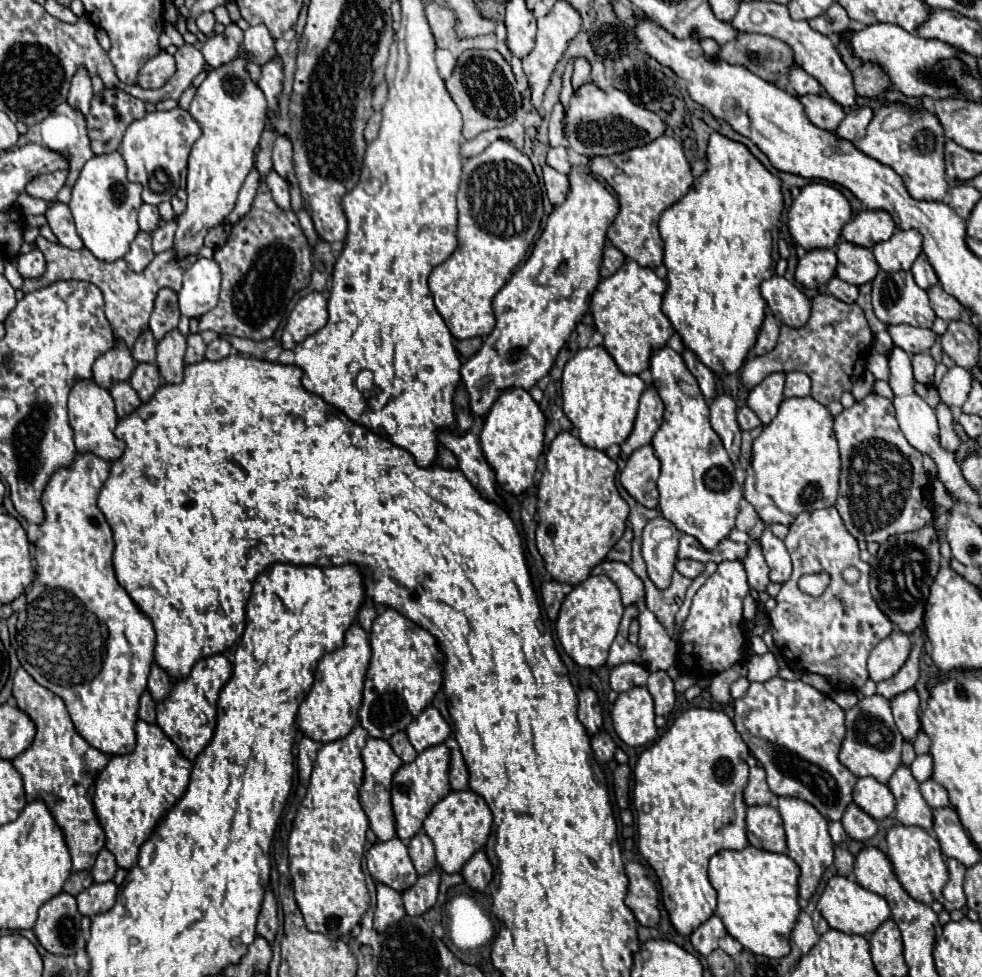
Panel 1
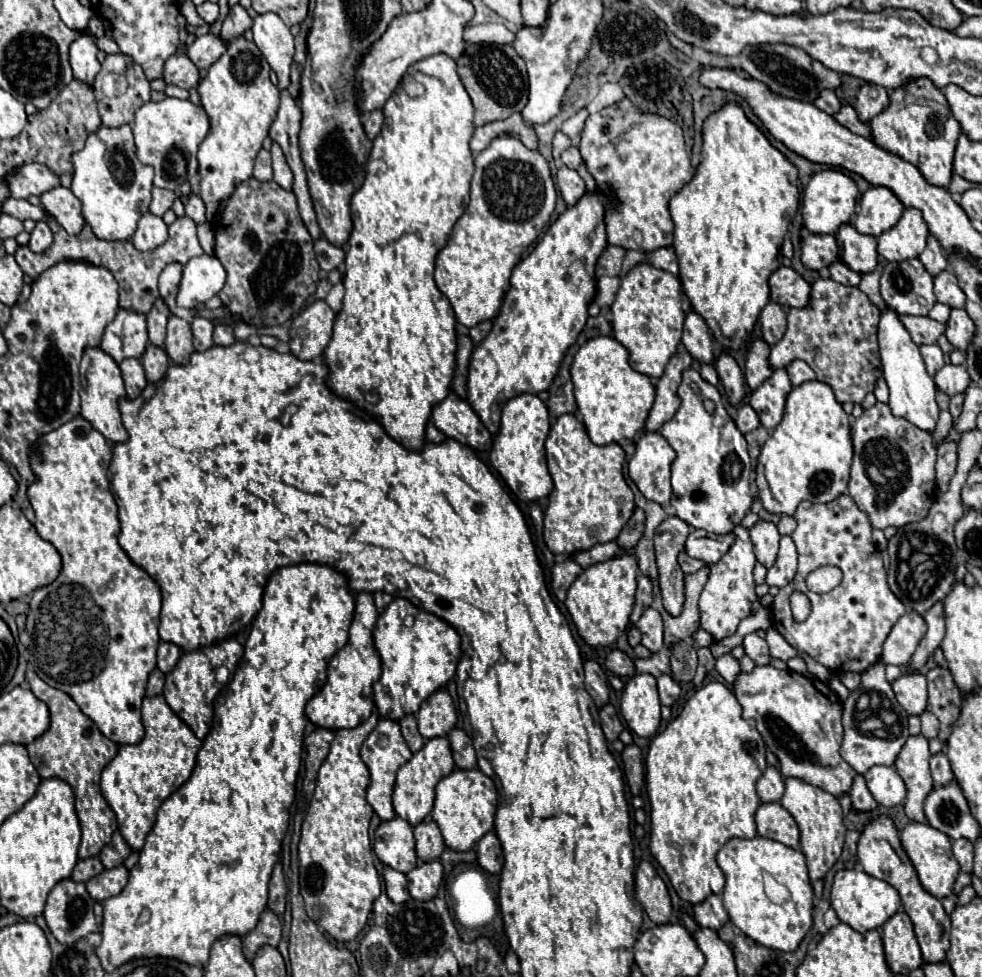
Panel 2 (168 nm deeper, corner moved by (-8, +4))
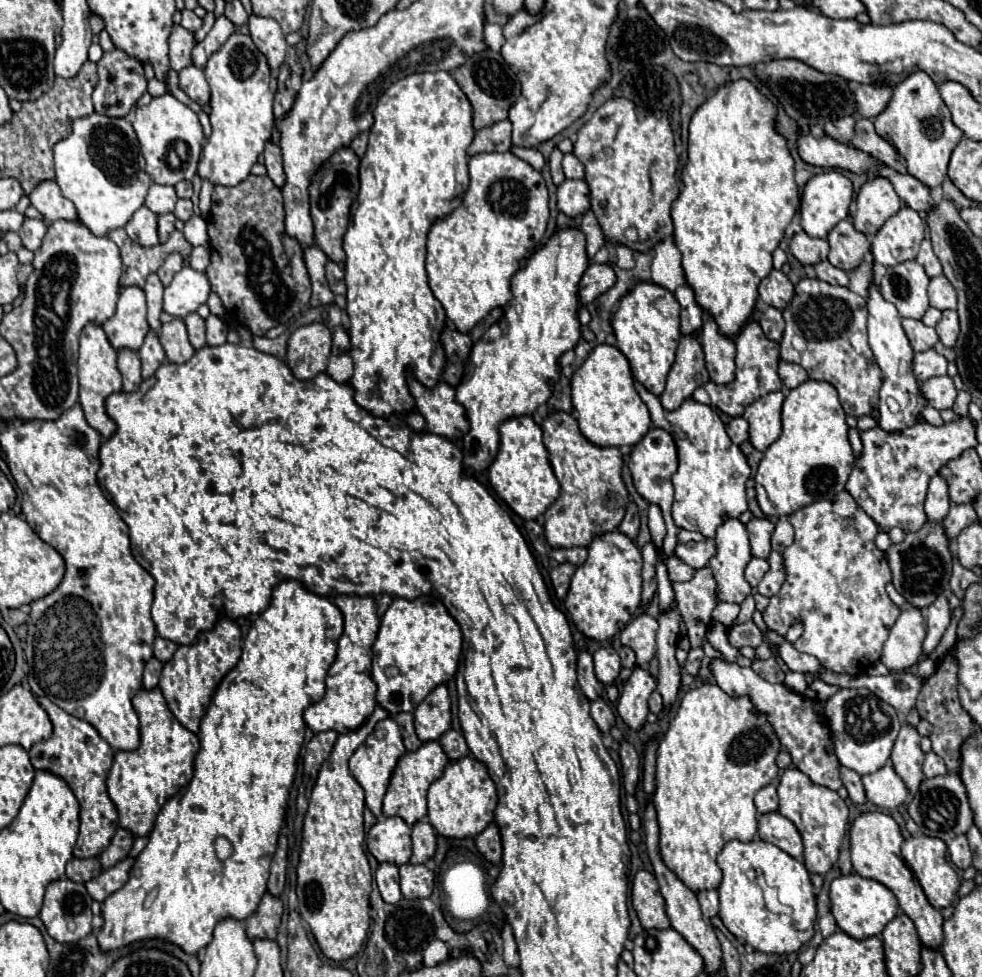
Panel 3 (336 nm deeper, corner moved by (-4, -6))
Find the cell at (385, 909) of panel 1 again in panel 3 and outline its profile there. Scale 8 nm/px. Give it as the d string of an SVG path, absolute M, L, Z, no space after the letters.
M381 864L377 874L375 874L379 892L385 902L393 904L401 900L401 890L399 890L399 870L395 864Z

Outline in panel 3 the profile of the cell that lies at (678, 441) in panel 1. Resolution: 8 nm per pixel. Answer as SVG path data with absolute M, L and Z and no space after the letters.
M635 382L635 388L651 412L653 426L669 432L677 444L679 468L671 478L675 488L673 500L675 526L699 532L705 538L713 540L717 528L721 526L721 522L725 522L725 518L727 520L739 518L743 512L749 510L745 498L745 482L751 470L743 452L739 450L739 446L731 442L725 424L709 404L701 404L693 398L687 398L679 406L679 410L669 412L662 409L659 398L645 386Z

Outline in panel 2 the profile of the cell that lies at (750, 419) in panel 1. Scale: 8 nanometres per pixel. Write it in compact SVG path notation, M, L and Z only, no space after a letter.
M749 404L741 406L741 408L739 408L739 412L737 412L737 418L735 418L735 424L737 424L737 428L739 428L743 434L747 434L747 432L755 430L755 428L759 426L757 412L755 412Z

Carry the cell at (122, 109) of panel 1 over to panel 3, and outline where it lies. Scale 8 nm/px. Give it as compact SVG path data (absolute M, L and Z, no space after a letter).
M121 50L105 52L105 56L97 62L97 74L99 74L99 82L93 90L93 106L97 114L105 114L109 118L123 118L131 112L135 102L147 92L143 64Z

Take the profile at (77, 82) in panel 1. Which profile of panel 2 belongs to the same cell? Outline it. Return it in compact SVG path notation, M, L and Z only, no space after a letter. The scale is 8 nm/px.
M81 32L69 46L69 64L73 70L73 76L77 80L85 80L91 84L101 70L101 64L97 60L97 46L95 38L89 32Z

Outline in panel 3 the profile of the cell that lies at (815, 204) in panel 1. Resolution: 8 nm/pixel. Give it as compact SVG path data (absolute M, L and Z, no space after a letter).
M837 170L821 172L809 178L801 196L801 228L813 238L827 238L831 228L849 216L849 204L853 200L851 180Z

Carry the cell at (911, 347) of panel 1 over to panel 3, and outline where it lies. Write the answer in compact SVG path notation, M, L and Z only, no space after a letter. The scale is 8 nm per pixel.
M905 318L903 320L903 330L905 330L905 334L907 334L915 352L925 352L939 342L939 336L937 336L935 328L925 326L921 320Z

